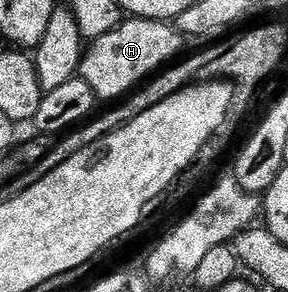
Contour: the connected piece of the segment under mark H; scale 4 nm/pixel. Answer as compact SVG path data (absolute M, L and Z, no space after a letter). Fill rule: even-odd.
M145 17L125 19L84 50L79 76L102 102L113 103L136 90L150 75L168 66L178 56L176 53L181 44L183 38L170 22L149 21Z

